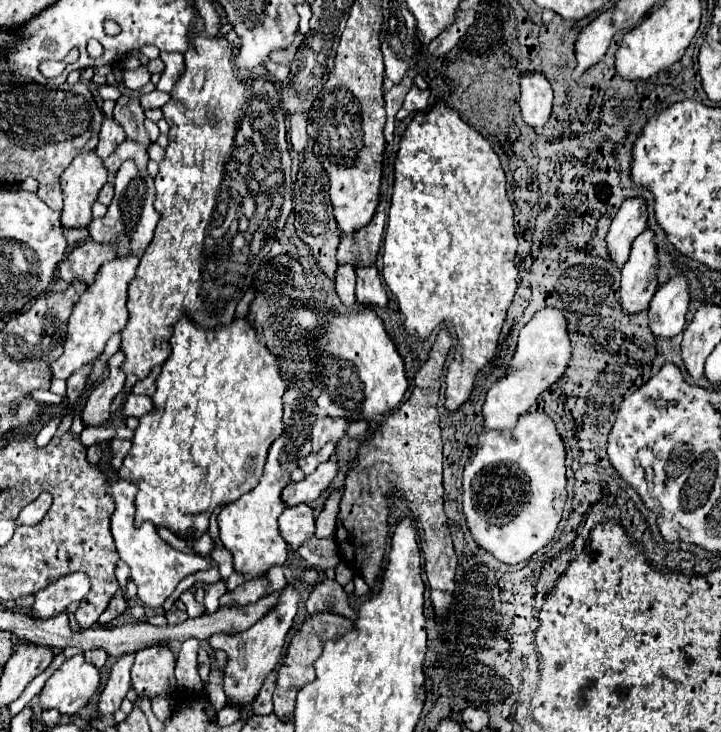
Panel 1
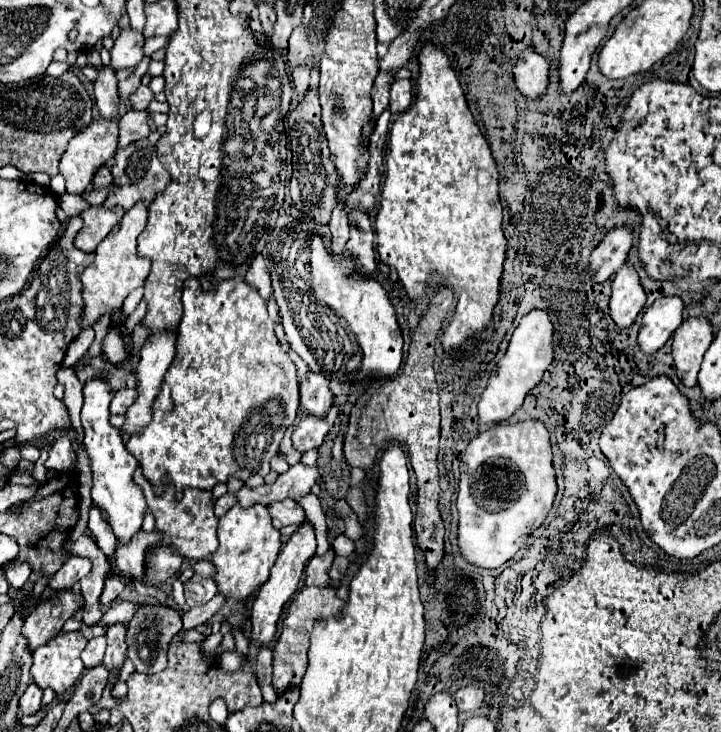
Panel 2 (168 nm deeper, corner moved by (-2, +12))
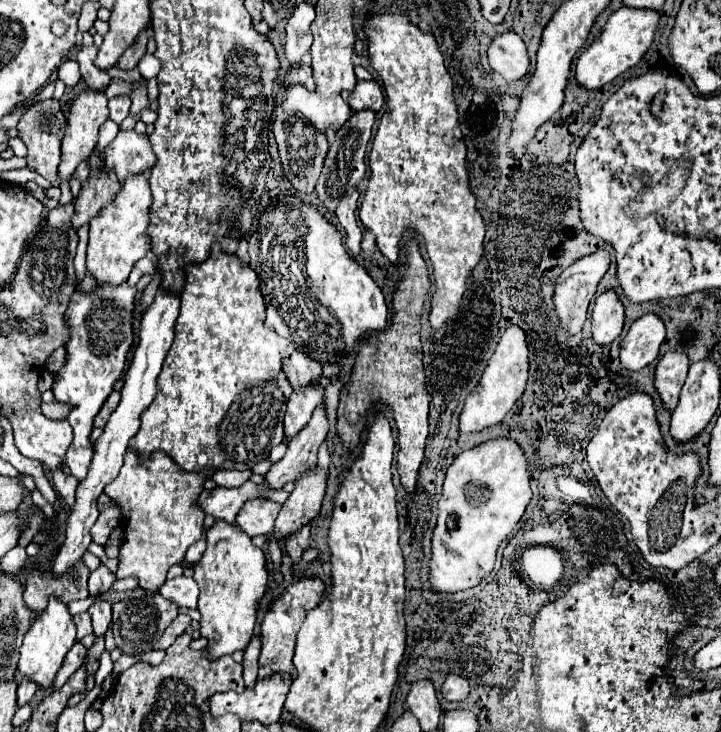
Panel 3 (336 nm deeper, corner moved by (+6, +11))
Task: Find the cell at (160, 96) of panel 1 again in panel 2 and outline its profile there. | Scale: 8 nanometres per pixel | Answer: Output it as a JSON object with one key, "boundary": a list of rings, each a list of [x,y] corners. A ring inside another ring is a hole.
{"boundary":[[[140,86],[134,94],[128,96],[130,108],[132,110],[144,110],[144,108],[148,108],[148,104],[150,104],[152,98],[154,98],[154,92],[148,86]]]}

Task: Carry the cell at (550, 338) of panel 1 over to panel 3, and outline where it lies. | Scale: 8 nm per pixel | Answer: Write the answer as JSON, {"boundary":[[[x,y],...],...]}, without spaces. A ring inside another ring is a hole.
{"boundary":[[[510,325],[504,335],[500,337],[500,343],[490,357],[486,371],[476,387],[476,395],[468,395],[464,409],[460,413],[460,431],[462,433],[474,433],[482,431],[484,427],[492,427],[500,423],[506,413],[514,407],[518,397],[524,393],[528,381],[528,343],[526,333],[518,325]]]}

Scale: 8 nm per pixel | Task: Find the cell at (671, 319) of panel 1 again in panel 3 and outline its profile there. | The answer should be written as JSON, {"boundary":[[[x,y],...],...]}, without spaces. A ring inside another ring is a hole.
{"boundary":[[[656,313],[642,315],[630,325],[620,345],[620,363],[630,371],[640,371],[658,357],[658,347],[664,337],[664,321]]]}

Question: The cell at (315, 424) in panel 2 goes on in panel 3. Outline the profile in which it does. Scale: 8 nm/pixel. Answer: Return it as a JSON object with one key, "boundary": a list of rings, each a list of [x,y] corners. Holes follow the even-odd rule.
{"boundary":[[[312,385],[304,391],[294,391],[288,399],[288,409],[284,413],[284,435],[292,439],[298,435],[306,423],[310,421],[314,409],[324,401],[324,389],[320,385]]]}

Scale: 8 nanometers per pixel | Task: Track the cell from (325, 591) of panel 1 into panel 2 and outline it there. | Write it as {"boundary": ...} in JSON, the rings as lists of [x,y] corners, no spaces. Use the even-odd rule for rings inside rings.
{"boundary":[[[332,548],[324,556],[314,554],[306,564],[306,572],[304,572],[306,586],[328,586],[328,582],[330,582],[328,568],[332,566],[332,560],[334,560]]]}

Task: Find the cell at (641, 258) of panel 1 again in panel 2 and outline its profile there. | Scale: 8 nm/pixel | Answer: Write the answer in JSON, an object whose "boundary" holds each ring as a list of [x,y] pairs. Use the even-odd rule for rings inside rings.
{"boundary":[[[624,264],[612,280],[612,296],[608,304],[616,328],[622,330],[632,326],[644,304],[646,292],[640,286],[640,278],[630,264]]]}

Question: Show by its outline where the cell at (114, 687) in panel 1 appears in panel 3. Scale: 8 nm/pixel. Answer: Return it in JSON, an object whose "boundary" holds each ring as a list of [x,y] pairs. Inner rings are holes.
{"boundary":[[[96,601],[90,609],[88,609],[90,617],[92,617],[92,627],[94,627],[94,635],[96,637],[104,637],[110,623],[112,623],[112,605],[108,601]]]}

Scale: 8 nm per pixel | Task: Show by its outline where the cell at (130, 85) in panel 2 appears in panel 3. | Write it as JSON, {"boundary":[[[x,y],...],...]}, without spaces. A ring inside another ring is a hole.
{"boundary":[[[140,33],[140,37],[136,39],[136,43],[120,57],[120,61],[116,63],[116,67],[118,69],[124,69],[124,71],[130,71],[130,69],[134,69],[136,65],[138,65],[138,61],[144,57],[144,53],[146,53],[146,33]]]}

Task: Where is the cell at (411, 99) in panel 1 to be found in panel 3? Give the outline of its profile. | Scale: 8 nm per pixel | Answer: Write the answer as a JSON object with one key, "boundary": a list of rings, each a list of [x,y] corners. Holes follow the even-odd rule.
{"boundary":[[[358,81],[354,91],[348,95],[348,103],[354,111],[362,109],[374,109],[380,111],[384,105],[384,91],[378,85],[378,81]]]}

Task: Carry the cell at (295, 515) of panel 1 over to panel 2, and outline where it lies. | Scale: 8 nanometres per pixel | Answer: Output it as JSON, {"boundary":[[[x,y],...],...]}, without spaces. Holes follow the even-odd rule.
{"boundary":[[[290,498],[282,500],[282,502],[272,502],[268,504],[268,512],[272,516],[272,524],[274,528],[282,528],[288,524],[300,524],[300,520],[306,520],[306,514],[302,510],[302,506]]]}

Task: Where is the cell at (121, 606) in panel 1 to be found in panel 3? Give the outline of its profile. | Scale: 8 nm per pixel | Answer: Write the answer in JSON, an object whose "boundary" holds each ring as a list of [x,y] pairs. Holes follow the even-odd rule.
{"boundary":[[[100,565],[96,571],[90,573],[90,579],[88,579],[88,589],[90,589],[90,595],[92,597],[100,597],[104,595],[106,591],[110,591],[112,583],[116,581],[114,573],[110,569],[106,569],[104,565]]]}

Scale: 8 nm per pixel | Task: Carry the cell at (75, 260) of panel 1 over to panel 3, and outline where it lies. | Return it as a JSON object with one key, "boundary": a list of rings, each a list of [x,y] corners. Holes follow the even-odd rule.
{"boundary":[[[96,151],[88,161],[90,161],[90,167],[92,167],[90,179],[82,185],[80,195],[74,199],[72,225],[74,225],[76,231],[82,225],[88,225],[94,217],[98,217],[100,209],[110,205],[114,201],[116,193],[120,191],[120,183],[112,173],[102,169],[102,175],[96,175],[96,167],[100,165]]]}

